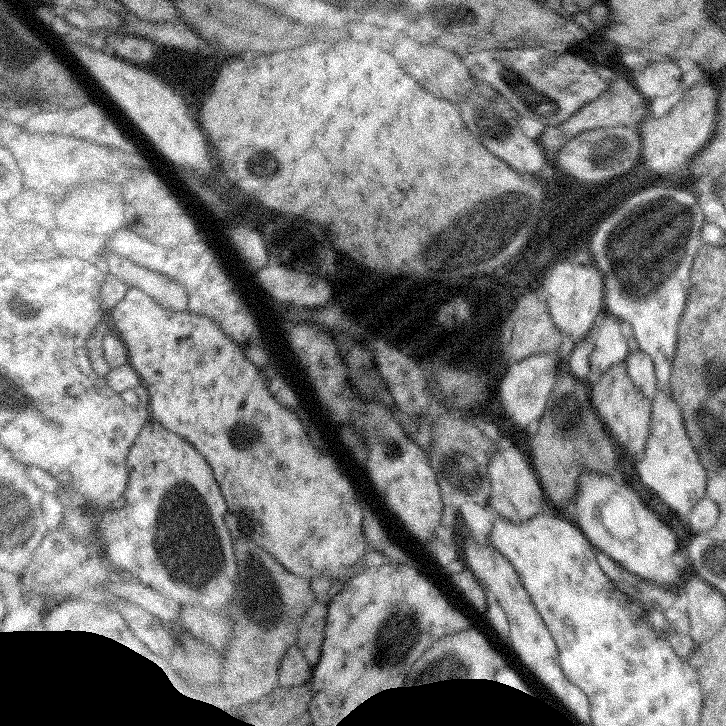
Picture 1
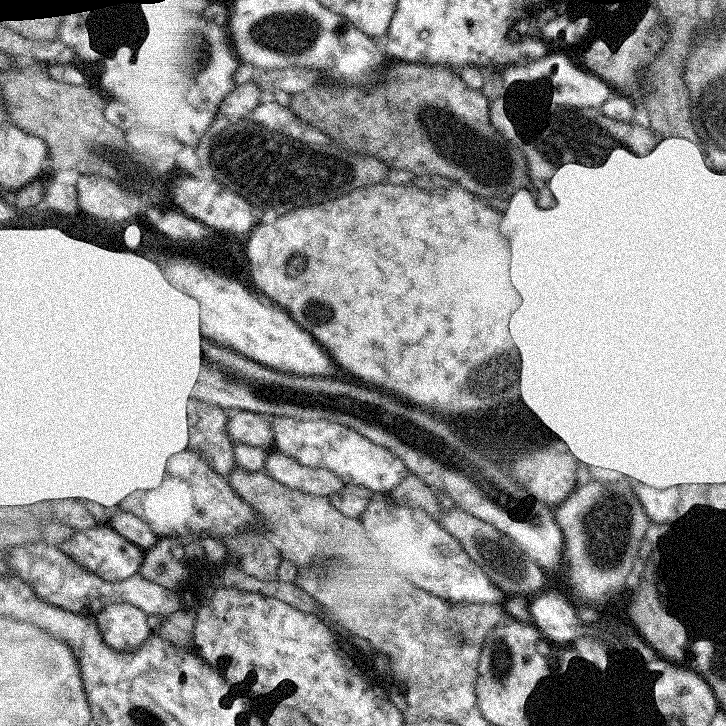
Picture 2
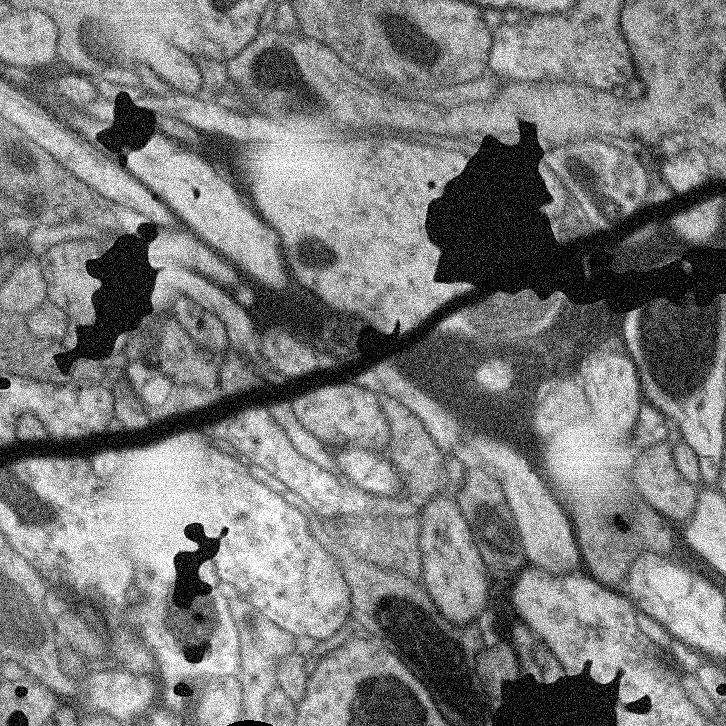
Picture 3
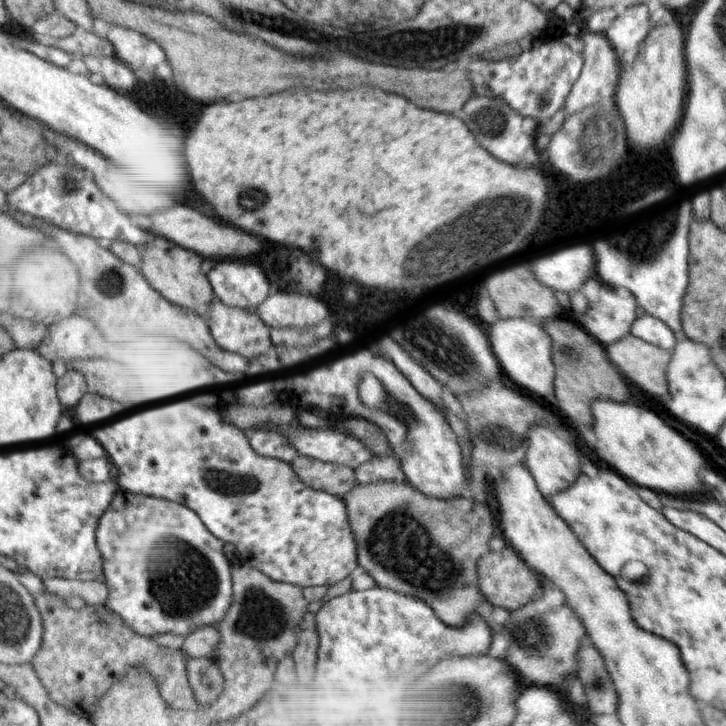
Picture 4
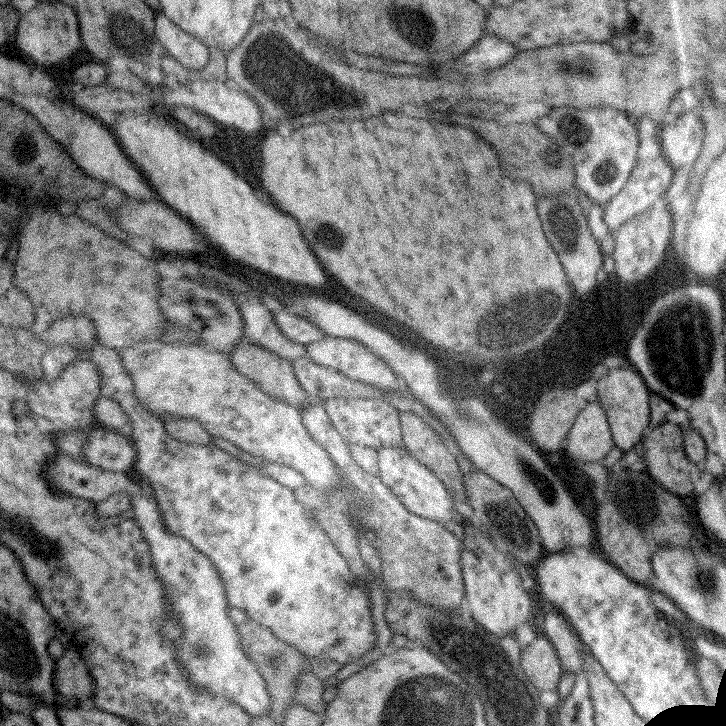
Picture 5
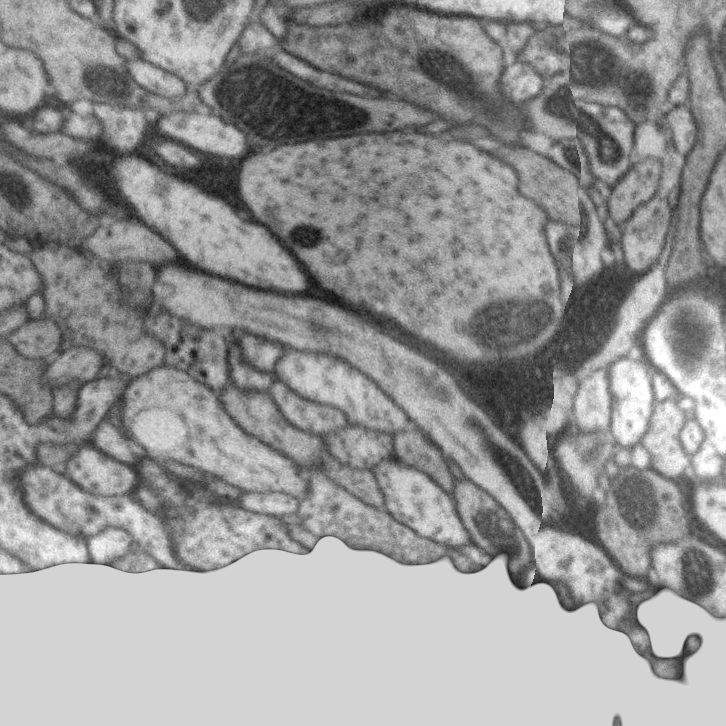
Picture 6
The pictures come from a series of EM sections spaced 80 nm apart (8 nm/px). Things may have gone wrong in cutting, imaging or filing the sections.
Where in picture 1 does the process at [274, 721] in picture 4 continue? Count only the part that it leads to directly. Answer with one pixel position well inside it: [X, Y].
[280, 724]

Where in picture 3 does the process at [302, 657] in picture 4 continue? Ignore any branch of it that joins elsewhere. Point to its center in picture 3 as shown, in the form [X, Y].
[294, 676]

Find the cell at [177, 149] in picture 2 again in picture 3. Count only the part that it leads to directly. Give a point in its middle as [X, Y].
[177, 67]

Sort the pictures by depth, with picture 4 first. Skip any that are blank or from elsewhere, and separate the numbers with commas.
4, 1, 3, 5, 6, 2

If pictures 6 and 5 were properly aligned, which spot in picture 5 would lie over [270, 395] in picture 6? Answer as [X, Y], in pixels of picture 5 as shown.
[288, 368]

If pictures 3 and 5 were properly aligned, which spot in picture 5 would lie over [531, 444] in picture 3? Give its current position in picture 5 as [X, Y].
[541, 450]

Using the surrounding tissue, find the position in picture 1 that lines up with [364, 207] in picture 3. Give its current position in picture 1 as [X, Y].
[312, 115]

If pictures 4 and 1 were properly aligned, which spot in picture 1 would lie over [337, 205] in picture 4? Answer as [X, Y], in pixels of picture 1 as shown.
[345, 181]

